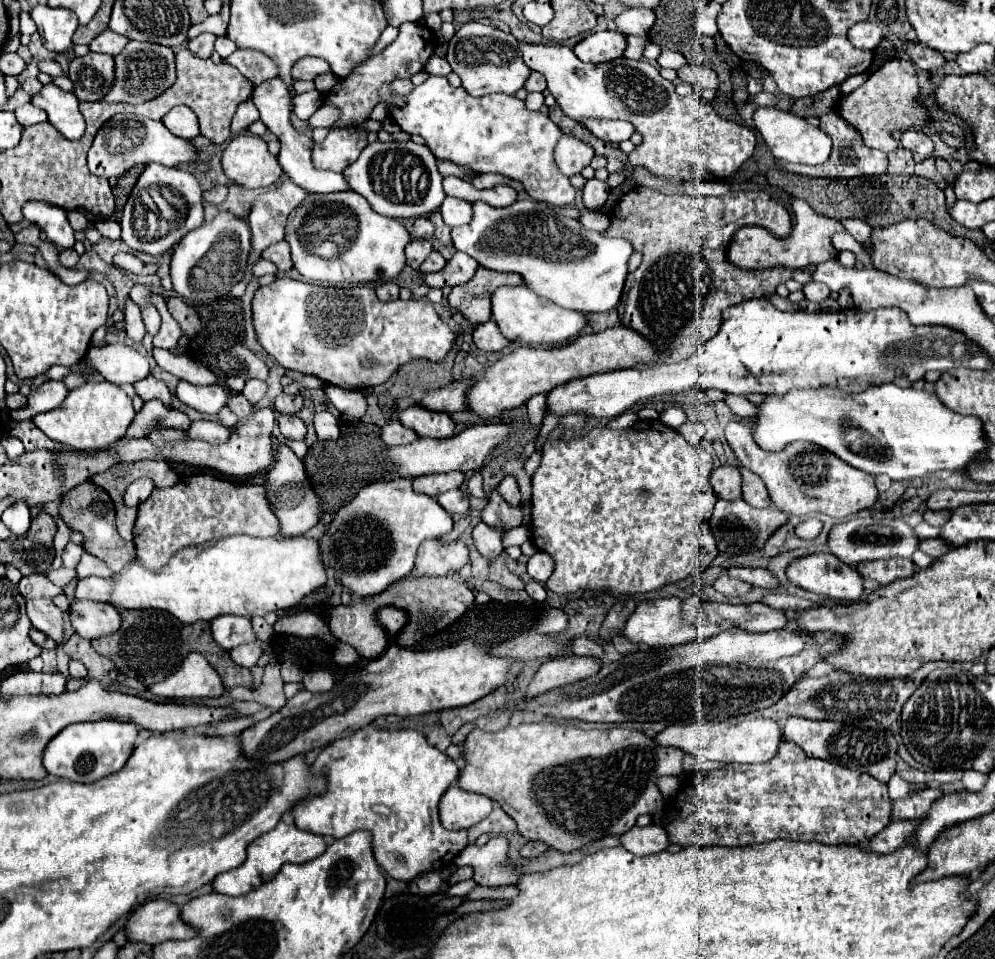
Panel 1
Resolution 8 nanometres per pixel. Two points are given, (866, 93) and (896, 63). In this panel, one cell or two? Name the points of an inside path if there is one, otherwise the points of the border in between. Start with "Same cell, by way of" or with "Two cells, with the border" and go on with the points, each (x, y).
Same cell, by way of (891, 88)

